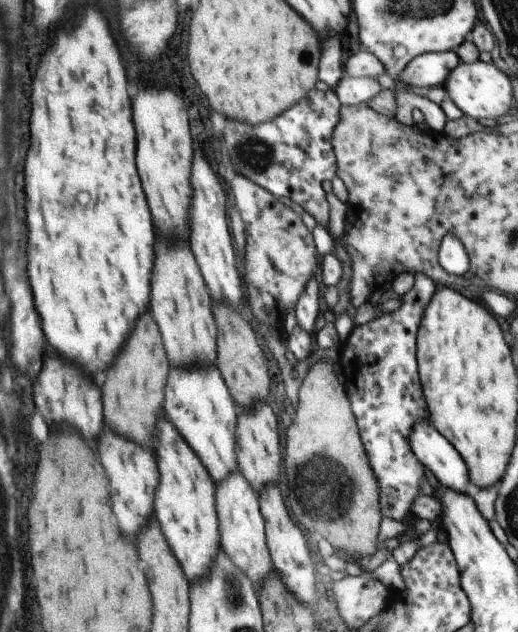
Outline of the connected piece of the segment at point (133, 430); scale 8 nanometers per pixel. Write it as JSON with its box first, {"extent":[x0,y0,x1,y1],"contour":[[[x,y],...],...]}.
{"extent":[100,312,168,446],"contour":[[[146,312],[142,314],[142,318],[138,318],[138,326],[134,326],[134,338],[130,338],[130,342],[126,342],[126,350],[118,354],[118,362],[114,362],[114,366],[110,366],[110,370],[106,370],[104,374],[104,384],[100,388],[102,406],[104,406],[104,424],[112,428],[116,434],[122,434],[138,444],[150,446],[154,438],[154,420],[162,406],[162,388],[166,382],[166,374],[168,374],[168,360],[162,348],[158,326],[152,320],[152,316]]]}

